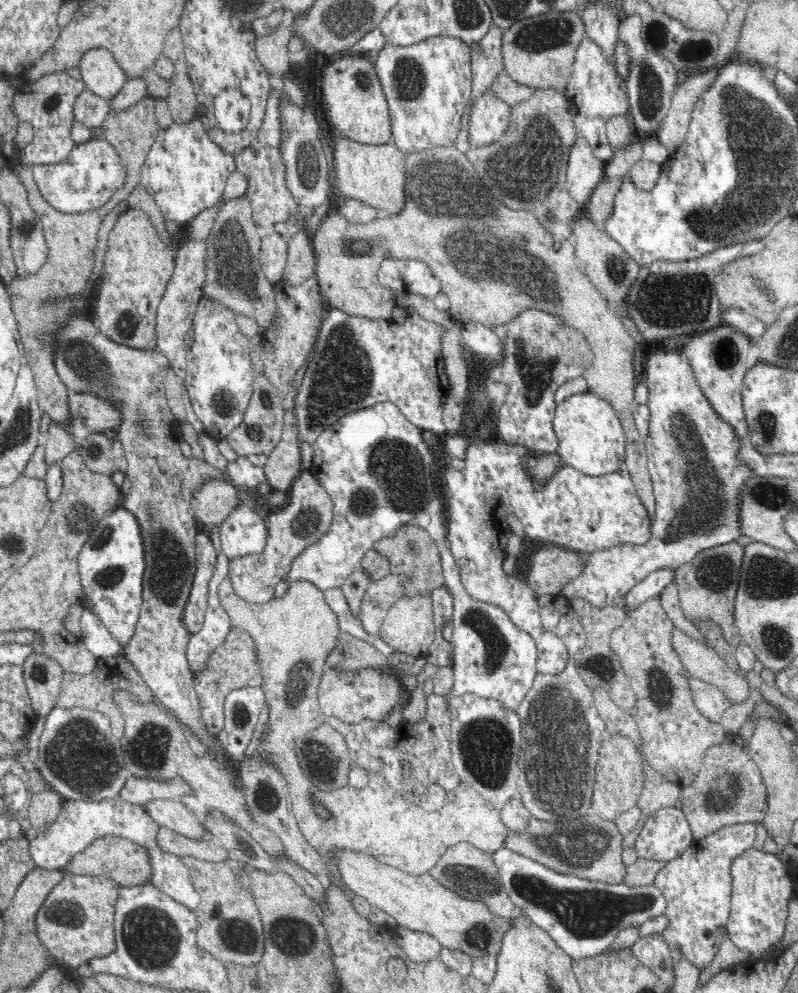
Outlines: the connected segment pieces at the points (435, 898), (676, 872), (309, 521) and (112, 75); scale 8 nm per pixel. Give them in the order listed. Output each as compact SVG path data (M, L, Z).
M334 848L334 852L326 852L338 861L337 869L342 882L355 896L383 910L404 929L432 935L444 948L462 951L471 957L496 956L502 937L512 928L512 920L494 914L481 900L470 900L452 892L438 884L430 874L404 876L394 874L394 870L384 870L382 876L378 862L372 856L337 848Z
M754 823L729 825L694 842L693 848L685 851L674 861L668 861L658 870L652 884L666 895L666 912L670 925L662 933L654 933L668 943L680 958L686 958L698 967L712 962L718 946L727 931L731 908L732 862L743 856L756 842Z
M303 442L300 447L302 471L292 482L287 491L288 502L280 507L274 507L264 516L264 523L268 529L268 540L262 554L246 554L234 560L228 560L229 571L226 576L232 582L238 596L253 603L265 603L273 598L277 585L282 582L282 576L291 569L293 560L305 548L322 538L324 532L332 524L332 497L322 487L316 475L310 471L313 464L314 447Z
M92 48L84 52L78 66L85 88L107 101L114 98L129 79L112 52L105 48Z

